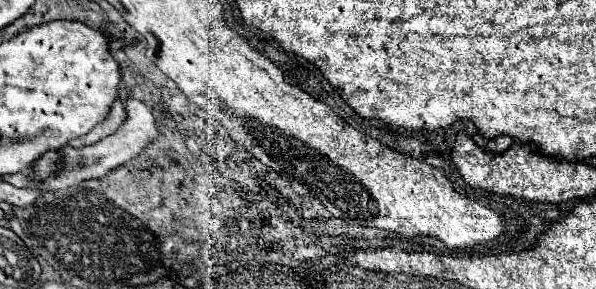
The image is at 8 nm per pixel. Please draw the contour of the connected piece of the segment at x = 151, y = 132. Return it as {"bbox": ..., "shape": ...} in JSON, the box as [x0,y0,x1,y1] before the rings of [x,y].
{"bbox":[42,98,158,190],"shape":[[[128,98],[126,100],[126,112],[128,112],[128,118],[122,124],[122,130],[118,130],[118,134],[112,134],[110,138],[102,138],[94,146],[86,146],[86,148],[64,146],[62,148],[62,154],[66,158],[66,170],[62,170],[62,174],[58,178],[48,178],[46,182],[42,182],[44,188],[46,190],[60,190],[60,188],[76,186],[82,180],[90,180],[90,178],[104,176],[114,166],[120,166],[122,162],[128,162],[128,160],[136,158],[144,148],[148,148],[150,142],[154,142],[158,138],[158,124],[156,124],[152,106],[144,104],[142,100]]]}

